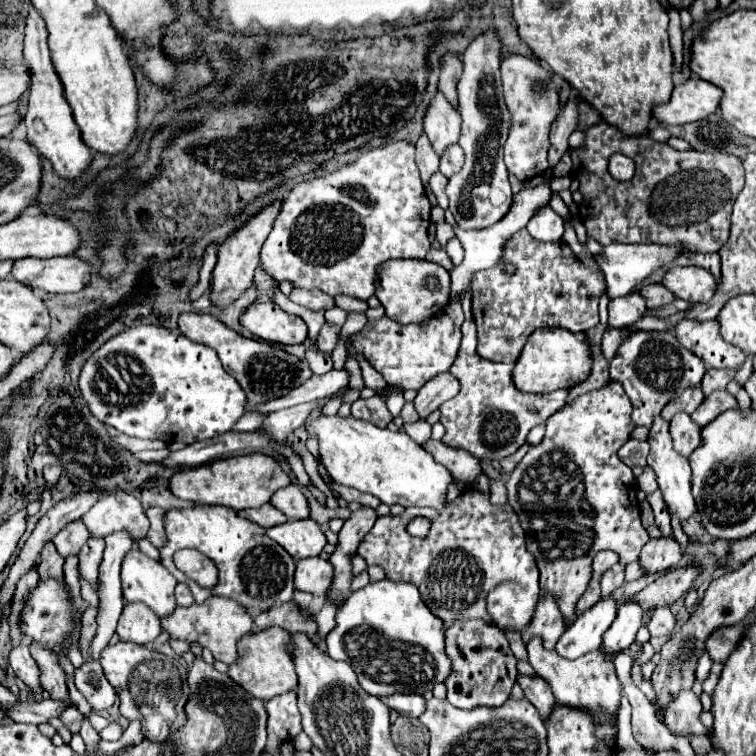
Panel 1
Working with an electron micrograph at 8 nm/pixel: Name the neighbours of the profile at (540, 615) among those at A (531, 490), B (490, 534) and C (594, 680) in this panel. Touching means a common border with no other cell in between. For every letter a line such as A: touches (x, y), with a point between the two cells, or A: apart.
A: touches (558, 605)
B: touches (533, 612)
C: touches (542, 642)

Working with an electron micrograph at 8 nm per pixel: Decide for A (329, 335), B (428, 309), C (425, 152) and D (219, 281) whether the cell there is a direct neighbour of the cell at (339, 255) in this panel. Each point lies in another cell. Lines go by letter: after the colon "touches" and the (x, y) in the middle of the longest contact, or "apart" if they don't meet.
A: apart
B: touches (392, 259)
C: touches (418, 167)
D: touches (269, 233)

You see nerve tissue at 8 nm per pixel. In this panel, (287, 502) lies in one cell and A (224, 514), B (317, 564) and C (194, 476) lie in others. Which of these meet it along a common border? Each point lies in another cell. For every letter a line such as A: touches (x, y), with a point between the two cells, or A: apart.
A: apart
B: apart
C: touches (280, 489)

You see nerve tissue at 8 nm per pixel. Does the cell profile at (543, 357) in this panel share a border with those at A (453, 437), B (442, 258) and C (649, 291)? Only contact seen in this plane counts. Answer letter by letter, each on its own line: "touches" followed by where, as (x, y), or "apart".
A: touches (531, 392)
B: apart
C: apart

